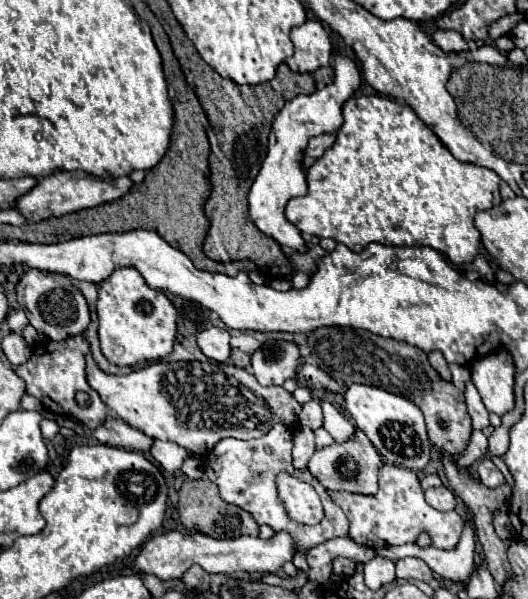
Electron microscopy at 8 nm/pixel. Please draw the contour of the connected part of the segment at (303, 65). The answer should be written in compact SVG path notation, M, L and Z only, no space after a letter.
M307 21L291 31L291 41L295 45L293 57L287 65L295 73L313 73L319 67L331 63L331 39L319 21Z

